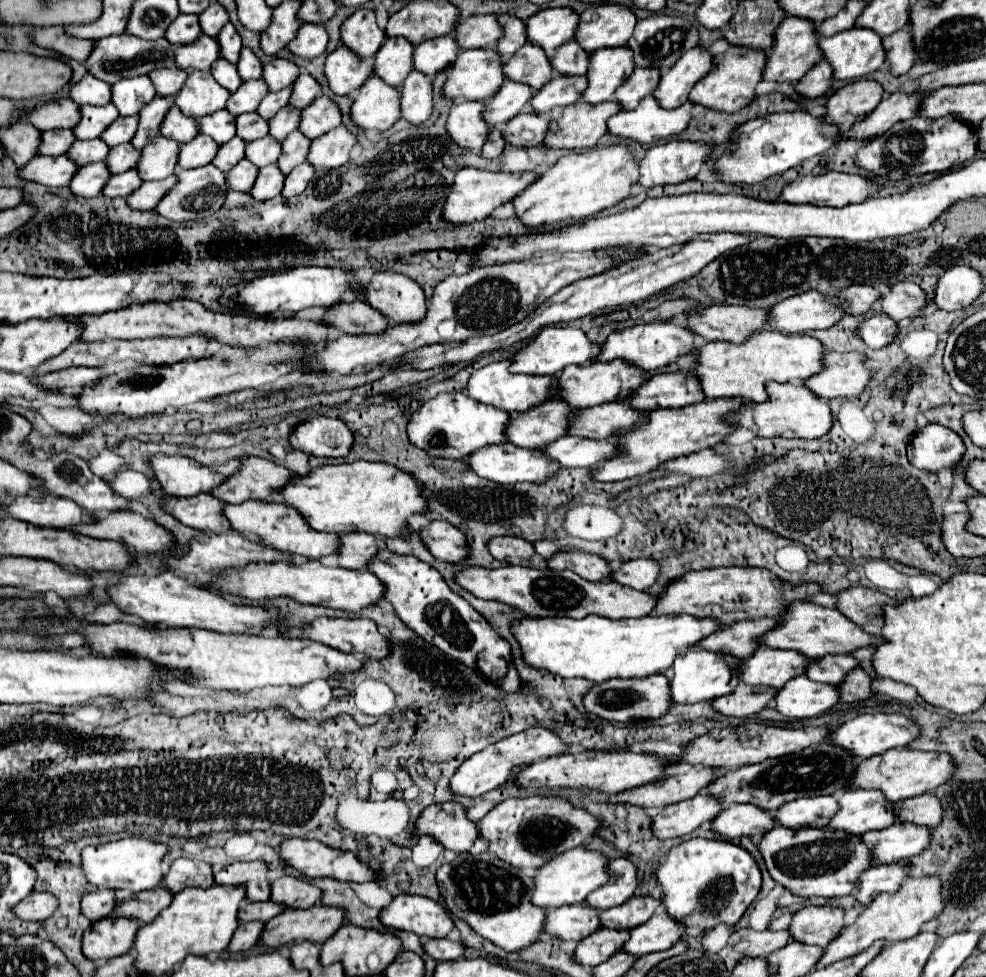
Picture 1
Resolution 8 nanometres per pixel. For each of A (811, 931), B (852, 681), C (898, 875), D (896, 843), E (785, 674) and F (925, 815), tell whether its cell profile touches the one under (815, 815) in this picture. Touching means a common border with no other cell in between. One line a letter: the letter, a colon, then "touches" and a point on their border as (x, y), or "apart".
A: apart
B: apart
C: apart
D: apart
E: apart
F: apart

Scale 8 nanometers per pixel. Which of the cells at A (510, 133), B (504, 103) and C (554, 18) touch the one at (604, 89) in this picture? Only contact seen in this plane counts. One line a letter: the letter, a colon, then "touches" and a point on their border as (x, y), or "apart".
A: apart
B: apart
C: apart

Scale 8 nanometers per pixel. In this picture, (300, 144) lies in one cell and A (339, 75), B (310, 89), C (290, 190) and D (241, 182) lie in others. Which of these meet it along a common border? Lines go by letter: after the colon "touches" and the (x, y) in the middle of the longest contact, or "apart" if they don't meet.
A: apart
B: apart
C: touches (295, 167)
D: apart

